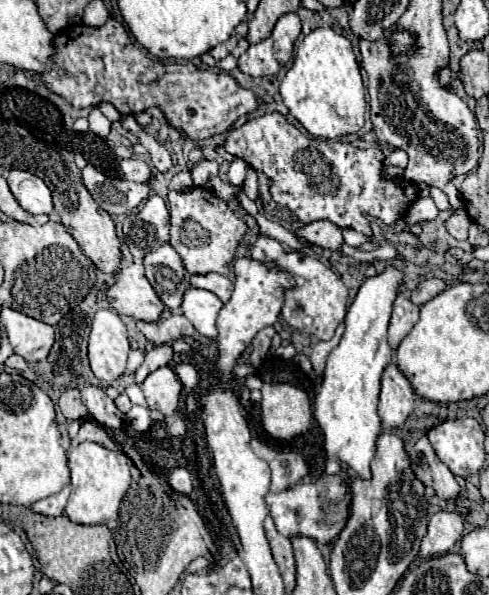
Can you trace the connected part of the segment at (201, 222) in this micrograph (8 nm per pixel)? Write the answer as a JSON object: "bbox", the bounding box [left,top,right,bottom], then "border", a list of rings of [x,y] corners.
{"bbox":[169,187,247,275],"border":[[[191,187],[187,191],[169,191],[171,215],[171,245],[181,255],[187,273],[221,273],[227,275],[235,257],[235,247],[247,231],[245,221],[213,191],[205,187]]]}

